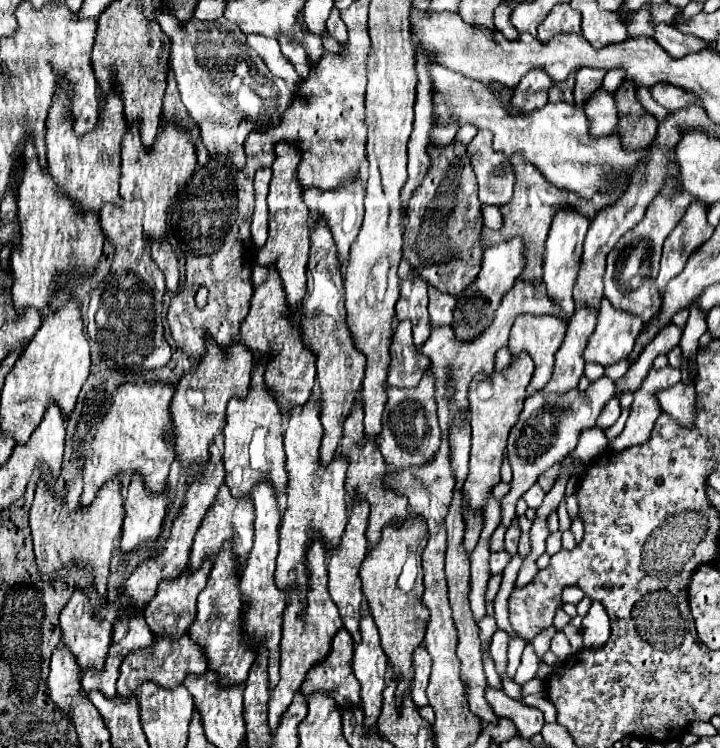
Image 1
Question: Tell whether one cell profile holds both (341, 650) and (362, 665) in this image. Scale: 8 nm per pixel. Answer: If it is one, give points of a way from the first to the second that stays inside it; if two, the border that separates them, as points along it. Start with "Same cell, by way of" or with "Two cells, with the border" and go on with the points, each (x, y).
Two cells, with the border (355, 643), (353, 659), (351, 659), (351, 665), (352, 670), (354, 671), (354, 676), (358, 679), (359, 685), (361, 686), (361, 707)

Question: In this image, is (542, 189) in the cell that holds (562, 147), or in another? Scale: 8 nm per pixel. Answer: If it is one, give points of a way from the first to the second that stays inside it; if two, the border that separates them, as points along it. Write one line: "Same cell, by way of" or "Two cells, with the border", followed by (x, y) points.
Two cells, with the border (528, 162), (533, 164), (550, 184), (554, 184), (559, 189), (567, 190), (585, 199), (592, 198), (596, 192), (609, 190), (612, 185)

